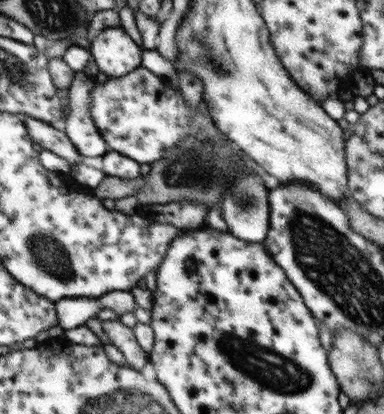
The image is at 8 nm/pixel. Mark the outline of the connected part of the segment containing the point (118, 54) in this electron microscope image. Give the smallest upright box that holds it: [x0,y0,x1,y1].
[89,30,142,77]

